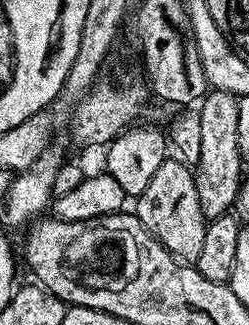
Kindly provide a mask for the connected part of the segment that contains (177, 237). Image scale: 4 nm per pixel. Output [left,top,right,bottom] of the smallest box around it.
[135,157,207,264]

